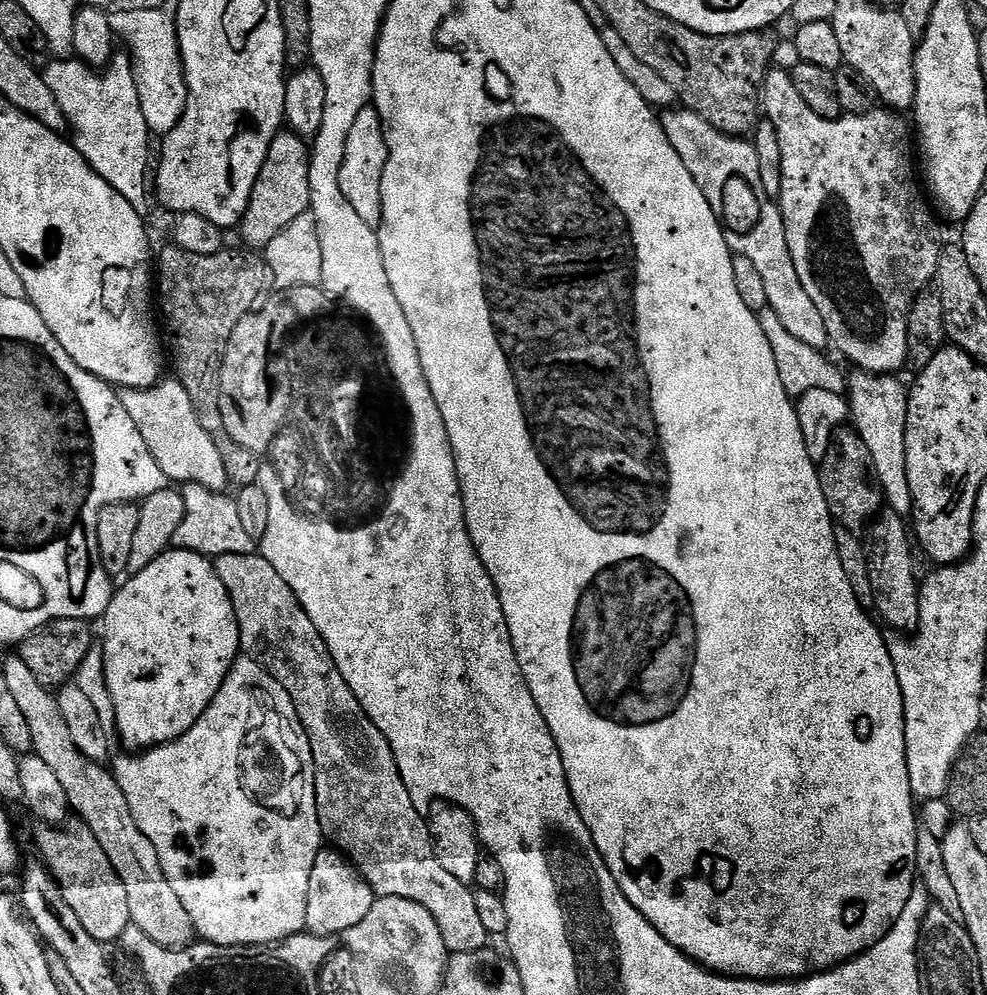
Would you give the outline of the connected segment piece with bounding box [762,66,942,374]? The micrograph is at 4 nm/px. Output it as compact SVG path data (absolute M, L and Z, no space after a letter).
M779 66L773 67L764 77L762 112L767 119L772 121L774 130L778 130L778 146L782 146L782 190L778 203L786 226L786 242L790 246L790 258L794 258L794 270L798 270L798 279L801 280L802 287L806 289L806 294L810 294L814 306L818 306L818 314L822 314L822 322L826 322L826 334L831 347L833 349L836 347L850 363L856 364L852 366L861 372L899 373L899 368L905 367L908 359L908 312L912 309L918 293L925 291L935 281L942 247L941 221L938 219L937 213L930 207L929 201L922 191L921 181L918 179L918 168L914 163L914 136L910 131L909 121L907 124L900 117L903 115L892 110L844 114L838 120L822 118L818 114L814 114L814 110L810 110L810 106L806 106L806 102L802 102L802 94L798 94L798 86L794 86L791 71L783 72Z

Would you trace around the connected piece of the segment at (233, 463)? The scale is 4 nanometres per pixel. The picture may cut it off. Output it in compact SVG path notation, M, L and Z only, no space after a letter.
M167 247L158 252L158 312L166 333L166 352L172 355L175 379L180 381L186 394L190 394L202 430L214 438L214 446L218 446L218 454L222 454L226 466L229 485L255 484L262 471L261 457L238 446L238 442L226 434L226 422L222 422L220 409L220 371L234 326L261 303L260 291L270 280L267 263L263 255L252 250L190 254L190 250Z

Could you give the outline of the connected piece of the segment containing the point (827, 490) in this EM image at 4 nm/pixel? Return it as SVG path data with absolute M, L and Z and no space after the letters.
M855 427L839 428L832 435L830 450L826 450L826 458L819 460L818 471L822 494L833 521L844 530L860 530L863 524L864 527L871 525L881 511L882 493L876 482L874 458L870 450L866 450L866 442L862 442Z

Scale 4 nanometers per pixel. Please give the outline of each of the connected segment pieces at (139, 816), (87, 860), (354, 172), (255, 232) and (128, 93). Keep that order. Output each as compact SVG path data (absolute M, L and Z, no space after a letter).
M237 659L202 718L198 718L198 722L194 722L186 734L171 740L169 744L160 744L157 748L149 748L139 754L124 755L128 756L120 756L116 761L111 761L110 771L116 777L118 786L122 786L122 794L126 796L138 830L142 830L142 834L154 842L162 870L170 886L174 886L174 894L178 894L182 906L186 906L186 914L190 914L190 922L197 937L218 946L238 946L269 944L305 931L306 890L310 888L310 870L314 870L314 858L318 858L322 851L322 833L316 805L316 767L310 742L304 734L304 727L296 718L290 694L282 690L279 682L257 660Z
M79 818L69 819L66 826L44 826L39 830L36 836L39 855L62 890L62 898L78 914L78 922L86 926L86 934L105 946L111 945L111 940L119 941L132 922L130 902L126 902L126 886L122 886L122 878L110 866L106 850L98 846L98 838Z
M373 105L363 108L361 113L354 118L353 128L346 138L346 147L343 151L342 164L339 166L339 190L346 197L346 202L361 216L362 222L374 229L379 229L382 210L382 174L385 173L386 158L389 150L385 142L384 124L381 116Z
M291 130L280 131L274 142L270 142L270 150L266 150L266 162L262 162L258 182L254 182L254 190L250 194L248 209L238 225L238 233L248 243L245 245L249 249L267 248L281 230L286 230L286 226L298 218L298 214L311 209L311 161L309 141Z
M117 51L112 55L110 63L106 65L103 71L98 71L97 69L90 67L78 58L56 58L52 61L49 61L48 64L45 65L42 75L44 81L46 82L46 86L49 86L51 92L56 95L56 101L58 102L59 108L64 114L65 123L69 126L70 132L72 128L72 141L73 144L76 145L79 153L82 154L84 158L86 158L89 166L94 169L94 171L99 174L100 177L106 179L106 182L109 182L110 186L114 187L114 190L118 190L118 192L122 194L122 196L126 198L126 200L130 202L131 205L134 206L134 210L138 210L141 215L145 215L147 213L148 206L146 176L148 174L149 177L150 174L150 168L148 172L148 158L150 156L150 146L148 144L148 140L152 138L152 134L146 126L146 118L143 117L141 100L138 98L137 83L134 82L131 56L125 51Z

